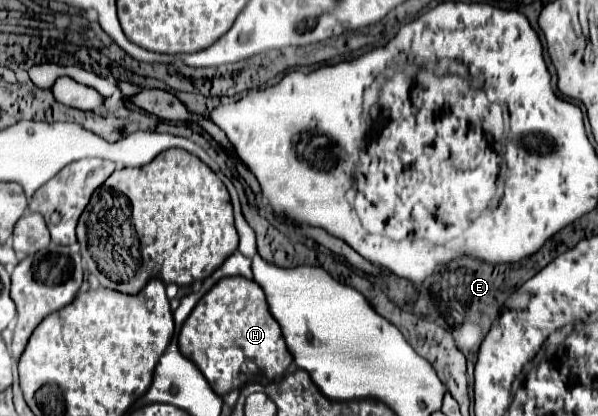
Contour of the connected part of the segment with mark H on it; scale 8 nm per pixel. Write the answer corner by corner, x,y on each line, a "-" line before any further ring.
227,277
221,279
193,309
193,313
187,317
187,321
181,327
179,333
179,349
185,357
189,357
199,371
205,375
205,379
209,381
211,389
217,395
227,395
233,389
241,389
247,383
253,381
261,381
263,377
273,381
275,377
283,375
287,371
287,367
293,363
291,353
287,351
287,345
283,341
279,323
271,317
267,301
265,301
265,293
263,289
255,283
249,281
245,277

